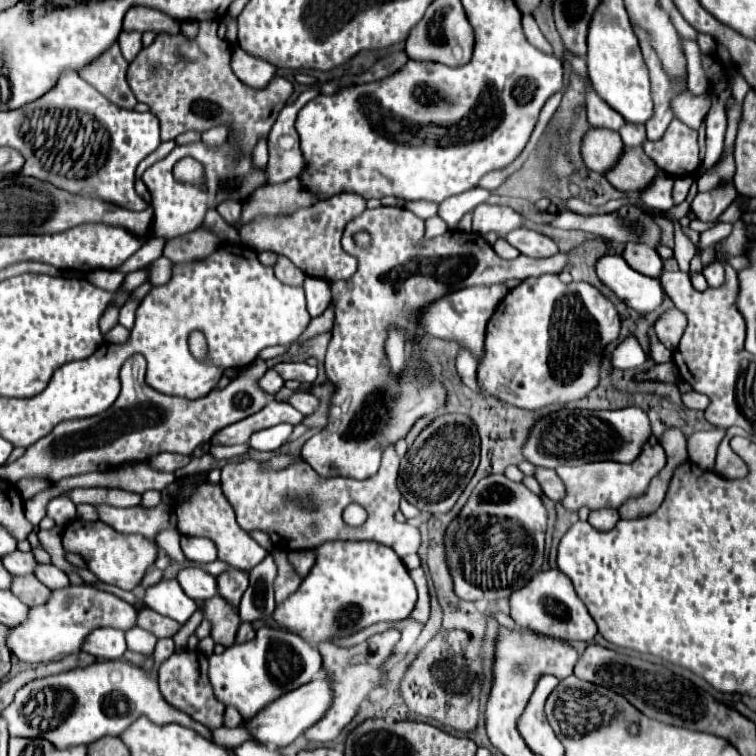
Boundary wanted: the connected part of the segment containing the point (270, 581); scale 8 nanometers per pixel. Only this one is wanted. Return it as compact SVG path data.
M268 554L254 570L250 570L250 586L240 602L240 618L266 618L272 616L274 604L274 578L276 566L272 554Z

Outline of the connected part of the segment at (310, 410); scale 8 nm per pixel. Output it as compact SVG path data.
M298 392L298 394L294 394L288 402L290 402L298 412L302 412L304 416L312 416L312 414L318 410L318 404L320 404L320 400L318 400L314 394L310 394L310 392Z

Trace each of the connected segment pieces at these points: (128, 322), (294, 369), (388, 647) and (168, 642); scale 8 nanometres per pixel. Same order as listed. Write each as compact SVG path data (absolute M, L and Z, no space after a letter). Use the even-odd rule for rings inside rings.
M149 282L142 284L137 288L142 292L137 291L137 289L134 290L130 300L127 301L122 308L120 308L120 324L122 324L124 328L128 328L128 330L130 330L130 328L134 326L136 309L138 308L141 299L143 299L146 294L150 292L148 289L151 288L152 286L150 286ZM136 291L137 293L135 294Z
M280 362L274 366L274 370L284 380L298 380L298 382L308 382L308 384L312 384L318 376L318 368L308 366L306 362Z
M390 628L386 632L370 636L366 642L352 646L352 648L340 648L332 642L320 642L316 646L322 654L326 676L330 678L330 682L334 682L334 706L330 706L330 710L320 718L318 724L310 726L310 730L306 732L308 740L328 742L328 740L334 740L342 732L342 728L354 718L360 704L368 698L368 692L380 684L382 680L380 666L386 658L392 656L392 648L398 640L400 640L400 632L396 628Z
M172 638L159 639L154 649L155 661L158 662L158 664L164 662L172 652L174 652L174 640L172 640Z

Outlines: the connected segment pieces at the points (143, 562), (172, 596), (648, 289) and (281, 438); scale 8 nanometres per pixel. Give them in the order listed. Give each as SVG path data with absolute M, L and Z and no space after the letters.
M72 520L62 534L62 546L66 552L74 552L80 554L90 572L94 572L102 582L106 584L114 584L122 590L134 590L136 586L140 586L146 570L154 564L156 556L158 556L158 544L150 542L148 538L142 538L140 534L122 534L116 532L114 528L110 528L104 522L86 522L86 520Z
M160 580L158 584L148 586L144 604L154 612L176 620L178 624L186 624L198 608L198 604L184 594L176 580Z
M606 254L594 264L600 282L610 288L622 302L638 312L652 312L660 306L664 290L658 278L650 278L632 270L622 256Z
M278 424L274 428L264 428L264 430L258 430L250 436L250 448L256 448L256 450L278 450L290 436L292 432L292 426L290 424Z

